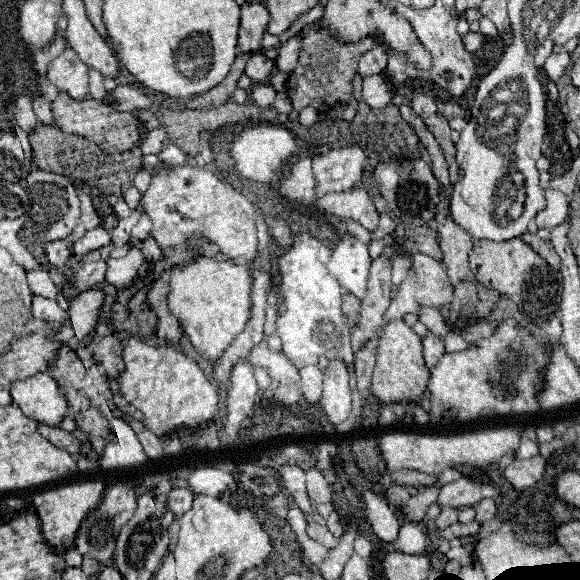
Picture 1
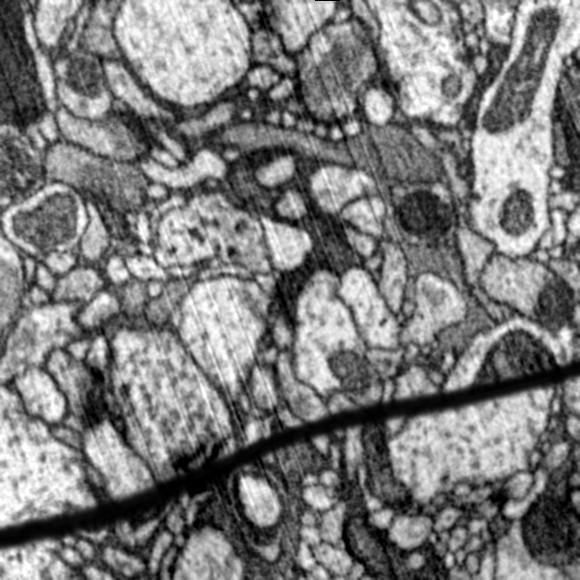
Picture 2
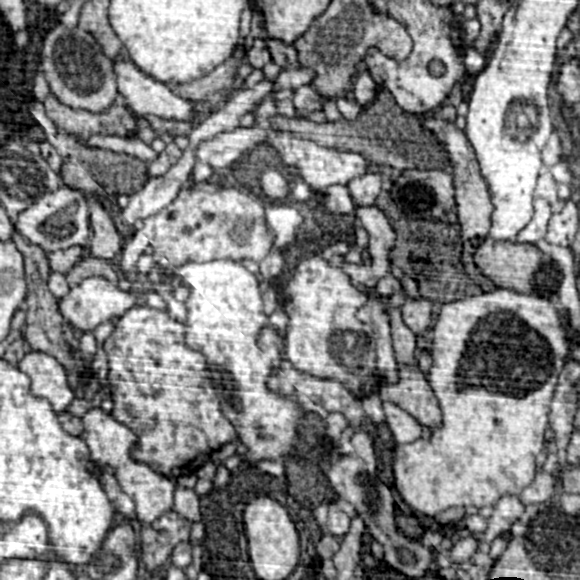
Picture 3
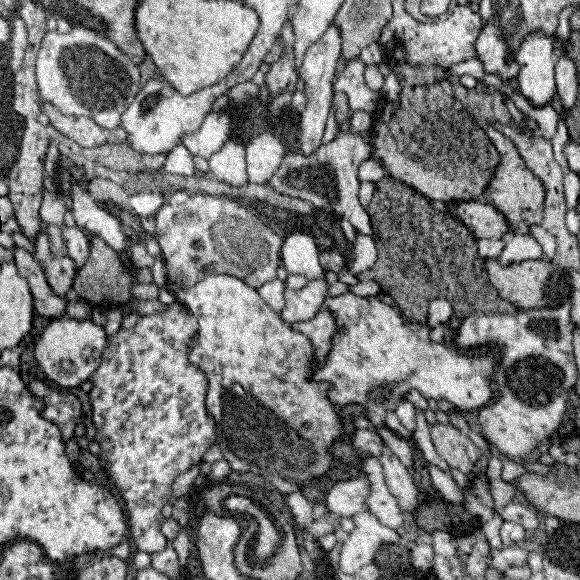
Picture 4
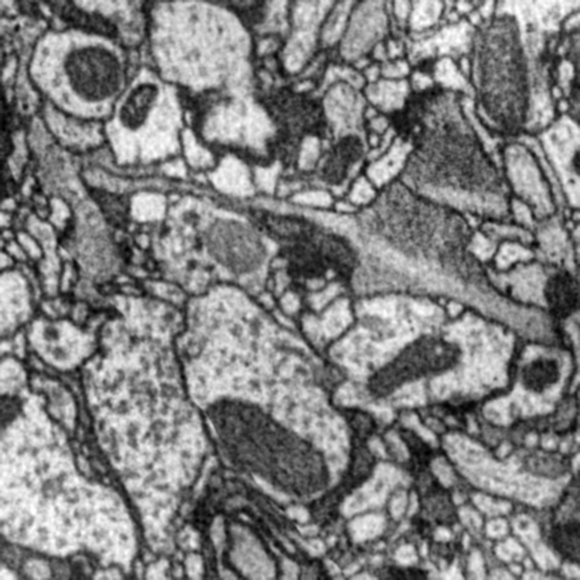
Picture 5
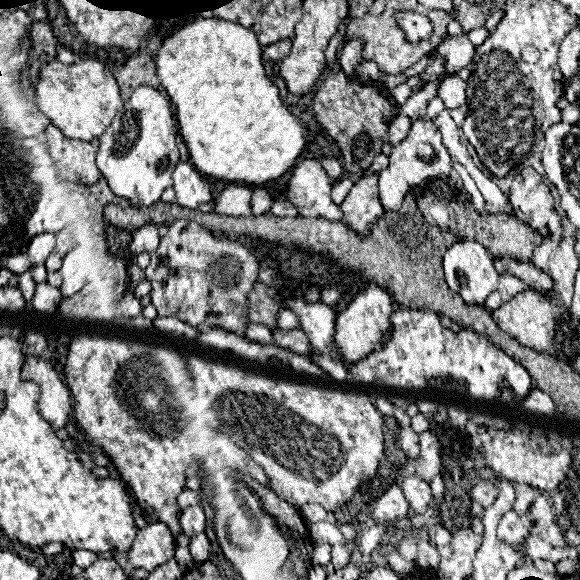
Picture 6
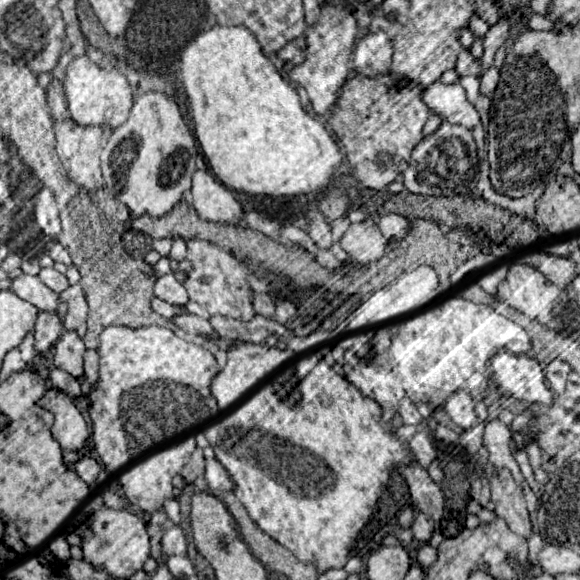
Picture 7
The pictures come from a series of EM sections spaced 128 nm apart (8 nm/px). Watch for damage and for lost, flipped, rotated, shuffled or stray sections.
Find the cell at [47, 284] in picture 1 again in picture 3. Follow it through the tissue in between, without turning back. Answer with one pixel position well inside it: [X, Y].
[58, 284]

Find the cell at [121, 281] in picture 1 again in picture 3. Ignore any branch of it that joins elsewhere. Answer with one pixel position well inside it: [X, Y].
[203, 172]

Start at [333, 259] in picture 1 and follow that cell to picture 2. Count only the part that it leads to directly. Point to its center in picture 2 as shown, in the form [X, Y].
[358, 289]

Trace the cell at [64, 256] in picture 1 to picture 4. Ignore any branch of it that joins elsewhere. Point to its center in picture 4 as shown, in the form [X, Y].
[60, 273]

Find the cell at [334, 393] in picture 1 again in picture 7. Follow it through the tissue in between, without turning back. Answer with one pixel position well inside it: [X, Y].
[429, 496]

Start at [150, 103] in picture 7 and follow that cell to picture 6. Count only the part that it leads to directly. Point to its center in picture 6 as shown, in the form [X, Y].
[139, 155]

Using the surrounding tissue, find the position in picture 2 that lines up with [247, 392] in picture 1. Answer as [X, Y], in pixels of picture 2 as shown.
[254, 406]

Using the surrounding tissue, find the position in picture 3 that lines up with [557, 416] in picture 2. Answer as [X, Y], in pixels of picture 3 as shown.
[555, 430]

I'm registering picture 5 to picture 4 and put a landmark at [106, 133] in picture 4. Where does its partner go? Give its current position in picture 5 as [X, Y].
[102, 129]

